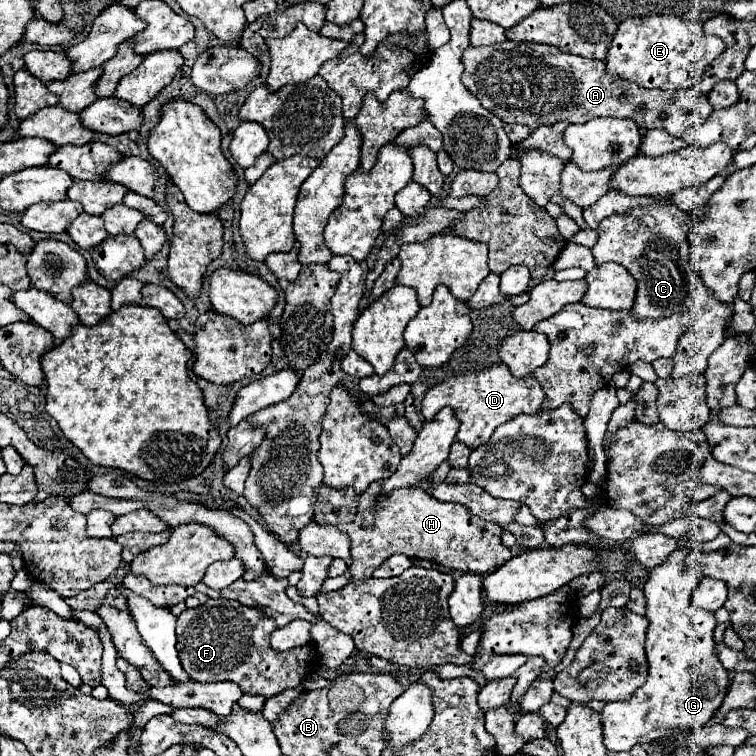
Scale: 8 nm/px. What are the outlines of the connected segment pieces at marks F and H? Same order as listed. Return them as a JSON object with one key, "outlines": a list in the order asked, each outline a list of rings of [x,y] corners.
{"outlines":[[[[208,599],[204,605],[186,609],[178,617],[176,625],[176,635],[178,635],[178,657],[188,673],[190,679],[200,681],[200,683],[216,683],[216,681],[234,681],[240,685],[244,693],[250,695],[262,695],[262,697],[272,697],[276,693],[282,693],[286,689],[292,689],[302,683],[304,677],[312,675],[316,671],[316,659],[314,659],[314,649],[310,645],[276,653],[268,645],[268,617],[264,611],[256,607],[246,607],[238,601],[228,601],[228,599]]],[[[382,481],[372,483],[364,493],[352,491],[352,487],[332,489],[328,485],[316,487],[316,505],[314,505],[314,521],[320,525],[336,525],[340,531],[346,531],[352,539],[352,565],[348,567],[352,573],[352,581],[366,581],[372,577],[374,569],[384,563],[394,553],[404,553],[410,559],[430,559],[438,565],[450,567],[454,571],[464,573],[478,573],[486,575],[506,563],[512,553],[508,547],[502,545],[500,535],[502,527],[498,523],[488,523],[476,515],[472,515],[464,505],[456,503],[442,503],[432,499],[422,487],[408,487],[408,489],[394,489],[390,495],[384,495]]]]}

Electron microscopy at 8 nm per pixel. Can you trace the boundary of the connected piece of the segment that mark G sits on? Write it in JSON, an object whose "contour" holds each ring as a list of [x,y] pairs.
{"contour":[[[680,547],[668,557],[668,563],[652,569],[648,583],[644,585],[646,595],[646,617],[650,621],[646,631],[646,659],[648,659],[648,677],[646,683],[632,695],[628,701],[612,701],[606,703],[602,709],[602,727],[604,727],[604,745],[608,751],[630,751],[634,745],[642,743],[656,743],[670,737],[674,731],[698,731],[702,729],[714,713],[720,709],[728,687],[730,677],[728,671],[722,667],[716,655],[716,641],[714,641],[714,627],[716,619],[714,613],[692,607],[692,593],[698,587],[700,579],[684,571],[684,563],[690,549]]]}

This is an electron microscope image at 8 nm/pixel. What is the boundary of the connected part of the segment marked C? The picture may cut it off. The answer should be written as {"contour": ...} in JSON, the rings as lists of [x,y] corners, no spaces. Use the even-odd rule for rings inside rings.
{"contour":[[[656,199],[656,203],[650,203],[646,207],[636,207],[628,213],[616,213],[604,219],[598,227],[600,239],[592,247],[594,261],[598,265],[614,261],[626,267],[636,277],[638,293],[632,313],[640,319],[656,319],[690,309],[692,313],[696,313],[694,323],[680,337],[676,353],[671,358],[673,378],[690,374],[704,375],[708,357],[724,343],[724,319],[732,313],[728,311],[728,307],[724,307],[724,303],[716,303],[716,299],[708,295],[702,279],[696,277],[696,271],[692,271],[688,253],[688,227],[692,227],[692,223],[694,221],[690,219],[690,215],[670,203],[660,203]]]}

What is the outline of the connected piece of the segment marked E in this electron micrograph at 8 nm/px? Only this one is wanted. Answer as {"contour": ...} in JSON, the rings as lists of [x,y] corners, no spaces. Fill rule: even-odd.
{"contour":[[[652,15],[652,17],[634,17],[624,19],[616,33],[608,51],[606,71],[628,81],[638,83],[646,89],[688,89],[696,85],[706,71],[706,65],[712,63],[724,51],[724,41],[714,35],[706,35],[700,21],[692,21],[688,17],[678,15]]]}

